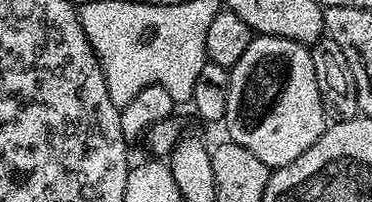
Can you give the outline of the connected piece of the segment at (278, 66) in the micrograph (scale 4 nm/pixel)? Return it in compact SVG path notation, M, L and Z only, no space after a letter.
M254 35L253 41L247 46L247 50L243 50L243 58L239 58L239 62L235 62L229 74L229 89L227 90L227 114L223 121L223 128L229 131L228 139L232 143L243 146L247 150L251 150L251 154L255 154L255 158L259 158L259 162L263 162L270 168L282 168L287 166L287 162L295 162L295 158L299 158L299 154L303 154L303 150L311 147L321 135L324 134L327 127L327 117L323 110L323 102L319 98L319 82L315 82L315 62L311 62L311 54L309 48L304 44L288 40L282 36L263 36Z

